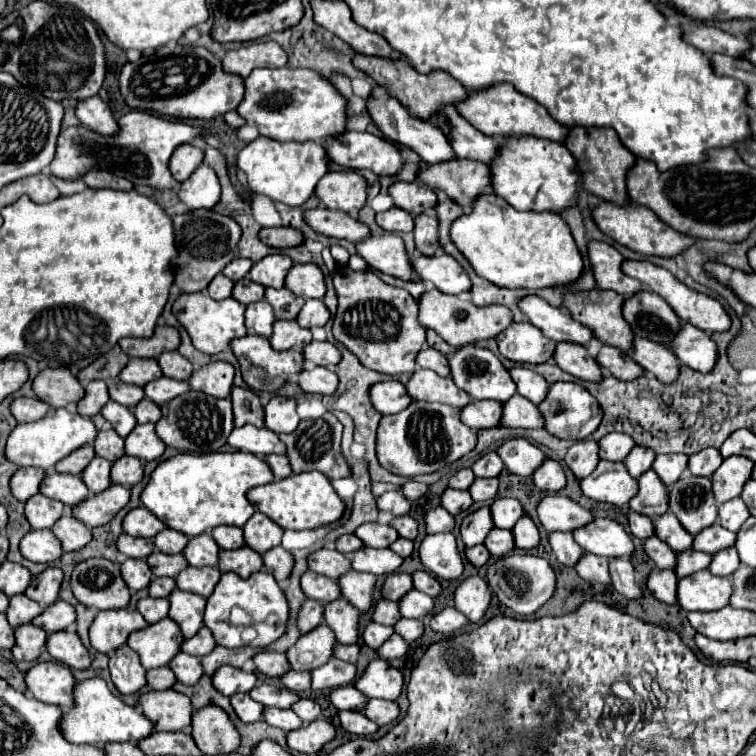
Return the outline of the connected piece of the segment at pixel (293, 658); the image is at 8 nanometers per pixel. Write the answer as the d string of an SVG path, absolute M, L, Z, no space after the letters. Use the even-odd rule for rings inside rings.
M320 624L318 628L314 628L312 632L304 634L286 654L288 654L288 662L292 666L292 670L308 670L312 672L314 668L320 668L322 664L326 664L332 654L334 654L334 646L336 646L336 636L334 632L326 626ZM310 652L310 662L302 660L302 656Z

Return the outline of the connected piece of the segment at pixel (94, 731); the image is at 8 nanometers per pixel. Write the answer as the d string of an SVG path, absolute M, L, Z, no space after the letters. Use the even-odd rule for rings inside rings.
M90 678L90 680L78 682L74 688L74 700L76 700L74 710L66 712L60 722L62 734L66 736L68 742L90 744L90 746L102 748L104 744L110 744L110 742L136 744L154 732L154 724L142 712L138 712L138 708L128 706L120 698L116 698L108 690L102 678Z

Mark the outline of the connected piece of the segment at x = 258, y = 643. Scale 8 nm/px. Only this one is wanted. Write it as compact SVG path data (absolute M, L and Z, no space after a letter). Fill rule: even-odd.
M226 572L226 574L222 574L216 590L208 598L206 614L204 614L204 624L206 624L206 628L212 630L216 642L220 646L226 646L226 648L244 646L242 630L246 626L230 622L232 608L236 608L236 606L242 608L250 616L250 626L256 628L256 632L258 632L256 640L252 640L252 644L256 648L266 648L266 646L270 646L272 642L276 642L278 638L282 638L286 634L286 624L288 624L288 618L290 618L290 608L286 604L284 590L278 586L274 576L270 576L270 572L256 572L250 578L240 578L236 572Z

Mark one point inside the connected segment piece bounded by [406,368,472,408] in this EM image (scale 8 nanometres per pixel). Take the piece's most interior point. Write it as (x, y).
(424, 385)

